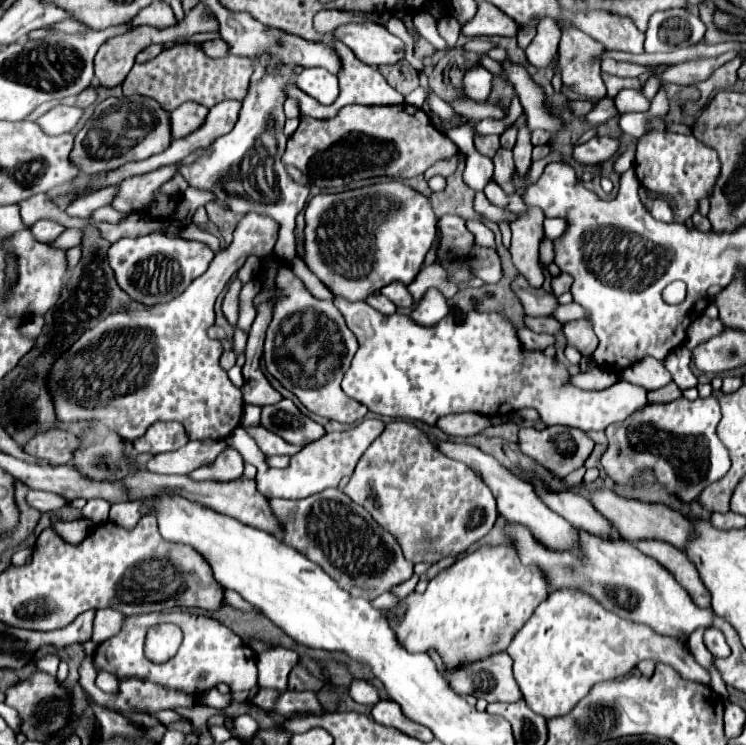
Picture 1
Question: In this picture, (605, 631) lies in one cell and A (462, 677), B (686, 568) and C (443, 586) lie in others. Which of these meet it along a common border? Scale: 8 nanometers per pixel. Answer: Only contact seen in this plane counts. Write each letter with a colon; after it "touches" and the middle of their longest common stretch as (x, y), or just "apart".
A: touches (512, 673)
B: apart
C: touches (526, 619)

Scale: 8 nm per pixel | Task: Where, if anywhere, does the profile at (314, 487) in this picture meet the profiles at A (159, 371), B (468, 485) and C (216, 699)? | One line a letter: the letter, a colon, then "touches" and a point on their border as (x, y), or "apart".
A: touches (232, 432)
B: touches (368, 447)
C: apart

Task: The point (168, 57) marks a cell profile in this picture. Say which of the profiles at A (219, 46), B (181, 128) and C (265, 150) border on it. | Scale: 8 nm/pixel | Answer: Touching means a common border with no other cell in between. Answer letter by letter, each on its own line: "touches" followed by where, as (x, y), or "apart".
A: touches (208, 55)
B: touches (189, 100)
C: touches (247, 92)

